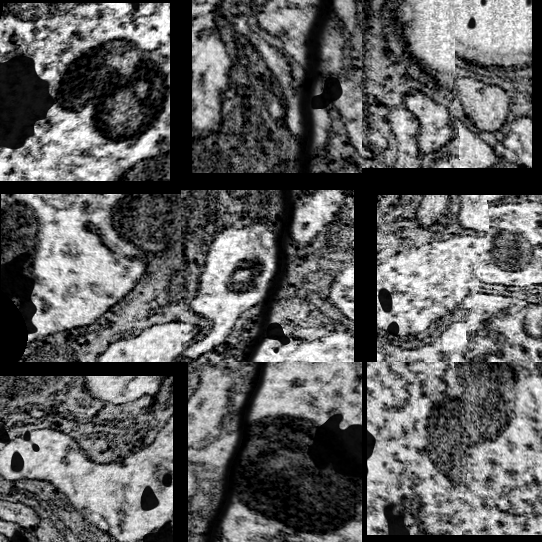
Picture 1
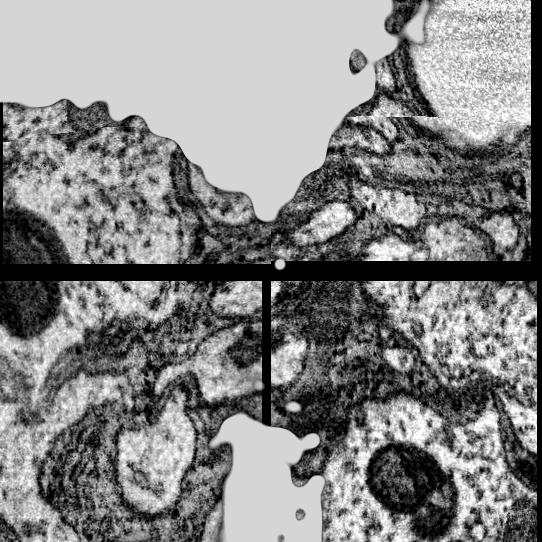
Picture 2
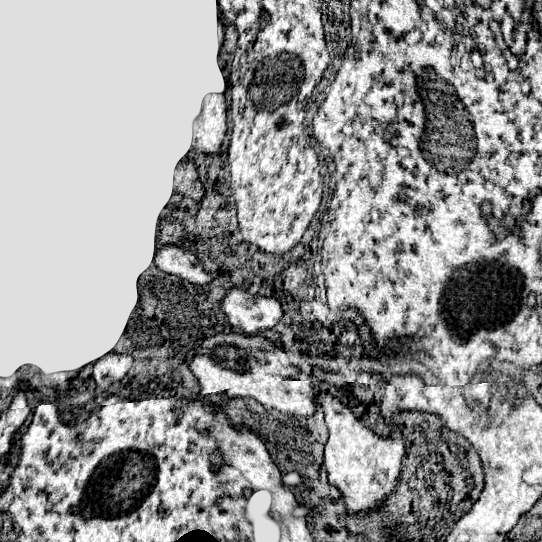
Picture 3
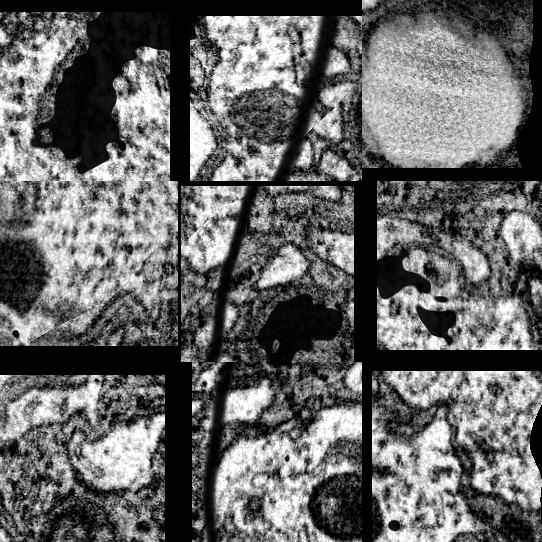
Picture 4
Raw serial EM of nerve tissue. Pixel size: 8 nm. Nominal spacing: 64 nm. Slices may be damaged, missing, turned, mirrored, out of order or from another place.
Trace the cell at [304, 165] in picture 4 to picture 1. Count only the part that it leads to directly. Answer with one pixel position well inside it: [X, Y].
[481, 212]

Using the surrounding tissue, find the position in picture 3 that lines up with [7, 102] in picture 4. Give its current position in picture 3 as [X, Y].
[501, 125]

